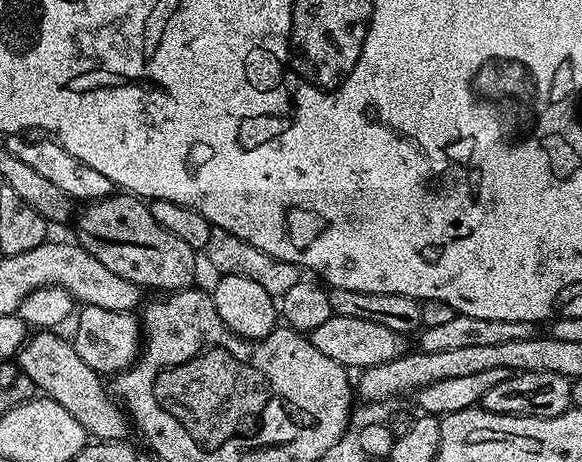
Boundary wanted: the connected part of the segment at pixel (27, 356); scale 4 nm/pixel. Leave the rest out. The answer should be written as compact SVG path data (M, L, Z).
M37 330L34 338L32 335L16 355L16 364L30 377L44 397L67 408L67 412L71 412L71 416L75 416L75 420L83 424L86 435L111 442L128 439L129 430L131 431L130 419L116 397L107 389L106 379L96 374L87 364L83 364L83 360L79 360L79 352L75 352L68 337L60 338L57 334L60 333Z

